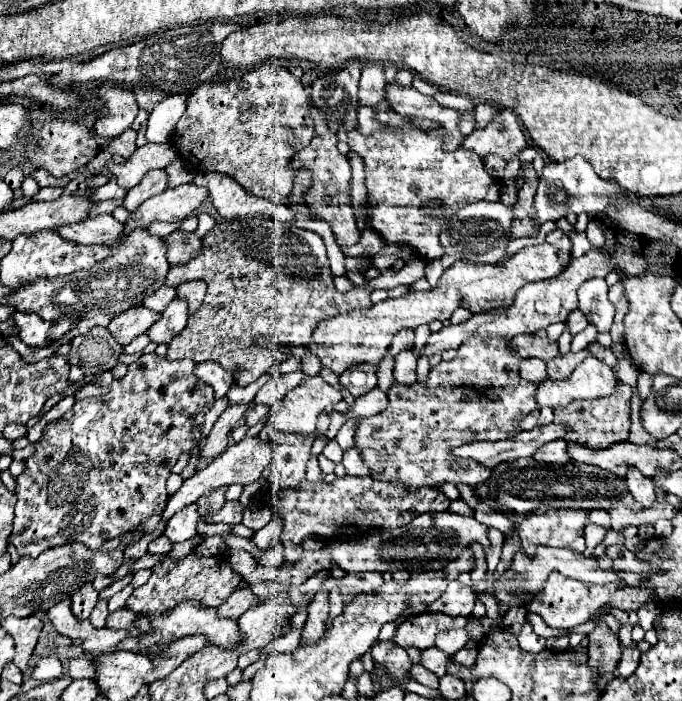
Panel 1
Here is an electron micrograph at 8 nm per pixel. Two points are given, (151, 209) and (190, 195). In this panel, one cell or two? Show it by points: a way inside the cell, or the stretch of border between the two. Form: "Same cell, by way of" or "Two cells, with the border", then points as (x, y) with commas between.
Same cell, by way of (171, 205)

